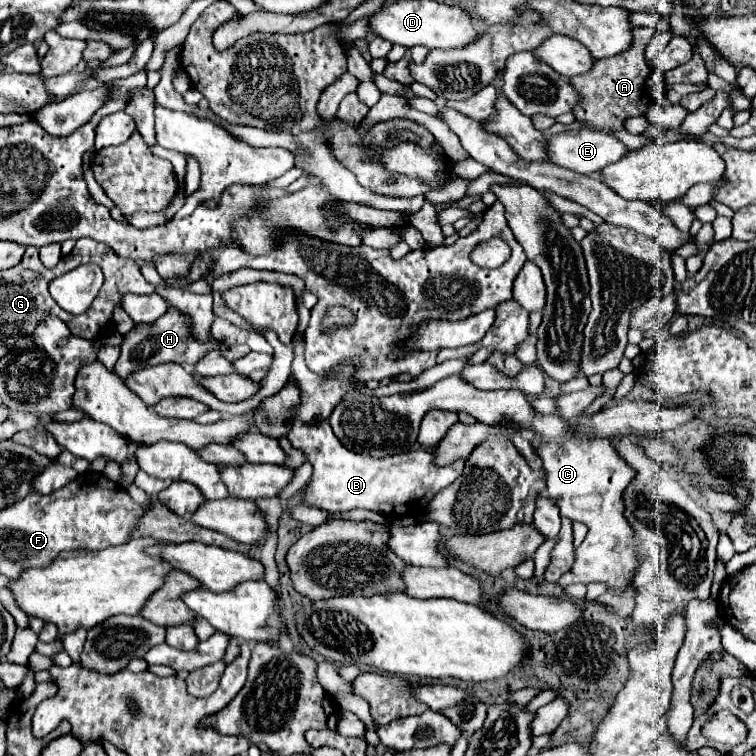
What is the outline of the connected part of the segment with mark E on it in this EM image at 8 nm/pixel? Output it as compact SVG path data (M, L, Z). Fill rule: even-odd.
M578 129L578 131L564 131L558 133L556 137L552 137L548 141L548 155L550 161L570 169L574 173L582 173L582 175L592 175L602 171L604 167L608 167L608 163L616 163L620 157L624 157L628 153L628 147L614 137L612 133L604 133L604 131L592 131L592 129Z

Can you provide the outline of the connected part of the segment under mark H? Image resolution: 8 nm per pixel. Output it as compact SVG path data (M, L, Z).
M168 309L168 313L164 313L156 323L140 323L140 325L136 325L130 333L124 335L124 341L122 340L122 335L115 328L107 335L103 334L100 337L102 344L119 346L122 343L120 345L122 353L120 353L120 359L116 361L116 367L114 367L114 371L122 379L128 379L128 375L132 371L138 371L140 367L160 365L160 363L180 363L180 365L186 363L188 367L194 367L208 351L216 349L216 347L200 345L198 341L194 341L192 333L190 333L190 327L188 327L188 317L180 315L174 309Z

